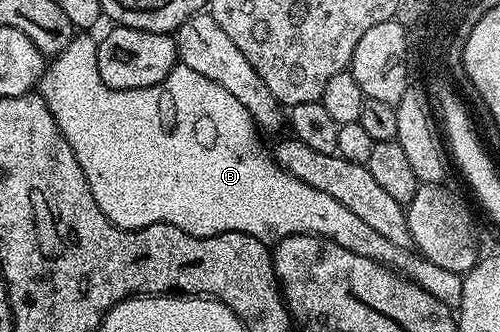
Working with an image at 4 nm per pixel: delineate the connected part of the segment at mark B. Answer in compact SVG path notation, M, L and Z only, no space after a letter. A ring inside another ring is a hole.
M92 36L73 37L72 43L45 65L44 74L40 78L38 93L44 99L46 108L50 108L50 116L54 116L62 136L66 136L78 164L86 176L86 184L90 184L90 192L94 192L94 200L98 200L98 208L102 208L105 216L118 228L141 230L150 224L174 224L174 228L182 228L182 232L190 232L199 238L214 236L222 232L246 232L246 236L254 236L265 244L275 244L286 236L294 236L295 234L317 234L319 238L331 238L342 248L350 248L350 252L358 252L358 256L366 256L390 270L403 274L412 282L417 282L426 292L430 292L435 298L442 300L442 304L446 304L449 308L459 307L462 300L462 284L464 283L461 275L450 272L450 268L438 268L438 264L426 261L423 256L411 249L403 250L390 244L390 240L386 240L386 236L374 232L374 228L366 225L360 217L354 216L354 212L350 212L350 208L346 208L346 204L338 204L338 200L334 200L334 196L326 196L326 192L318 192L318 188L310 188L310 184L302 184L302 180L298 180L293 174L286 173L283 168L276 164L275 157L269 151L267 154L260 147L259 136L261 137L261 135L258 133L256 123L252 121L250 112L246 112L246 108L242 108L242 104L238 104L238 100L234 100L234 96L230 96L230 92L226 92L226 88L222 88L222 84L214 84L214 80L206 80L206 76L194 72L194 68L186 68L177 64L166 76L166 80L153 86L134 88L133 90L111 90L102 80L102 76L98 76L97 39L88 37Z

